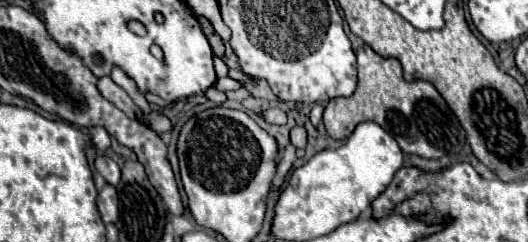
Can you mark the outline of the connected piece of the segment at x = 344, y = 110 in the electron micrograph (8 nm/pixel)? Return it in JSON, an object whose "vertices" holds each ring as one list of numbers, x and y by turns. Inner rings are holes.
{"vertices":[[368,45,356,51,358,57,358,89,348,99,330,101,324,109,324,125,332,139,348,139,364,121,378,123,388,131,404,153,414,153,428,159,456,155,466,145,466,133,450,111,442,95,428,81,404,81,402,67,396,59,384,59]]}

